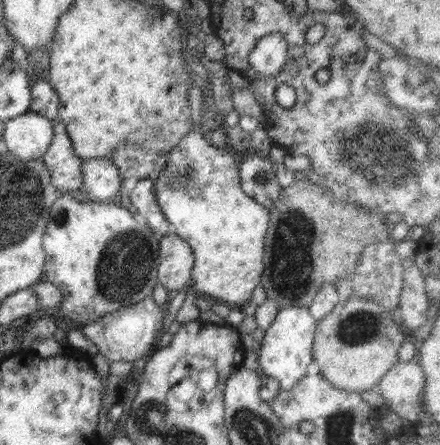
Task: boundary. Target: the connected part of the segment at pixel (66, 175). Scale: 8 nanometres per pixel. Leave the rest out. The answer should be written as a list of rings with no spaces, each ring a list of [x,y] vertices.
[[[61,120],[55,121],[53,142],[41,160],[49,169],[55,189],[71,192],[83,187],[83,177],[81,177],[83,160],[75,156],[73,143],[69,139],[65,123]]]

